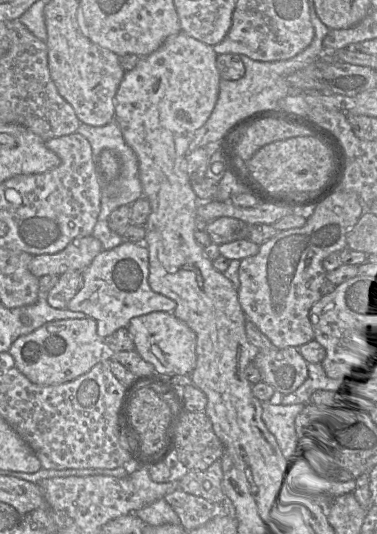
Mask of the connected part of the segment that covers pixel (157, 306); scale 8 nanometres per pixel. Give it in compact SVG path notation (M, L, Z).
M125 240L110 250L103 250L82 271L83 287L70 300L67 309L83 312L97 322L97 333L104 339L120 328L127 328L134 317L152 312L173 313L176 302L156 293L149 284L149 251L143 243Z

